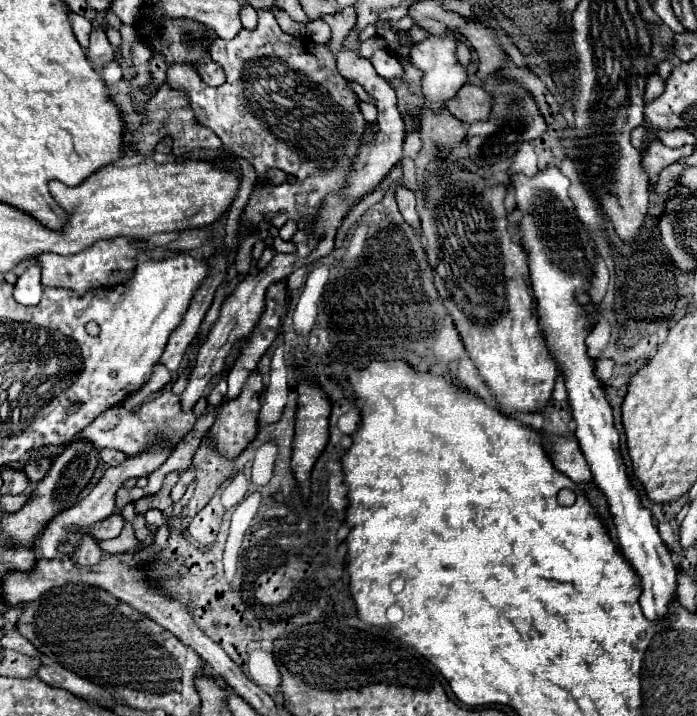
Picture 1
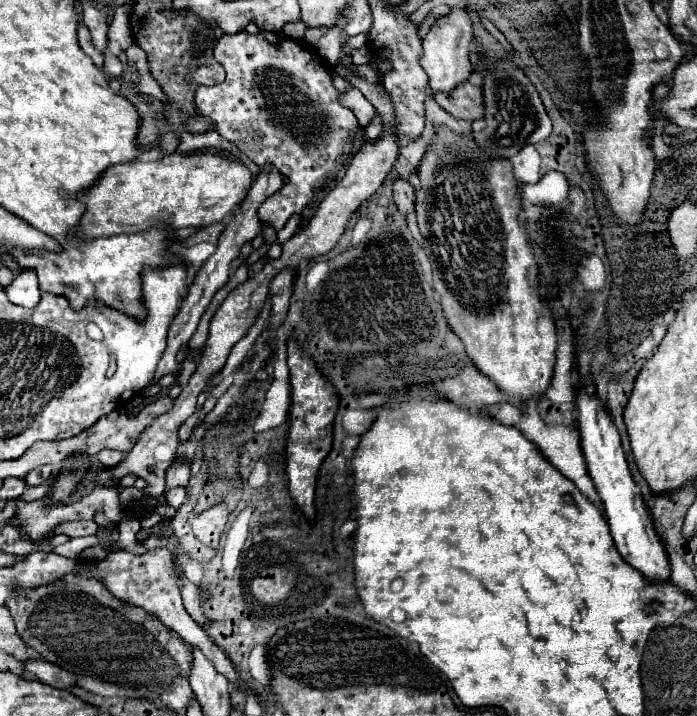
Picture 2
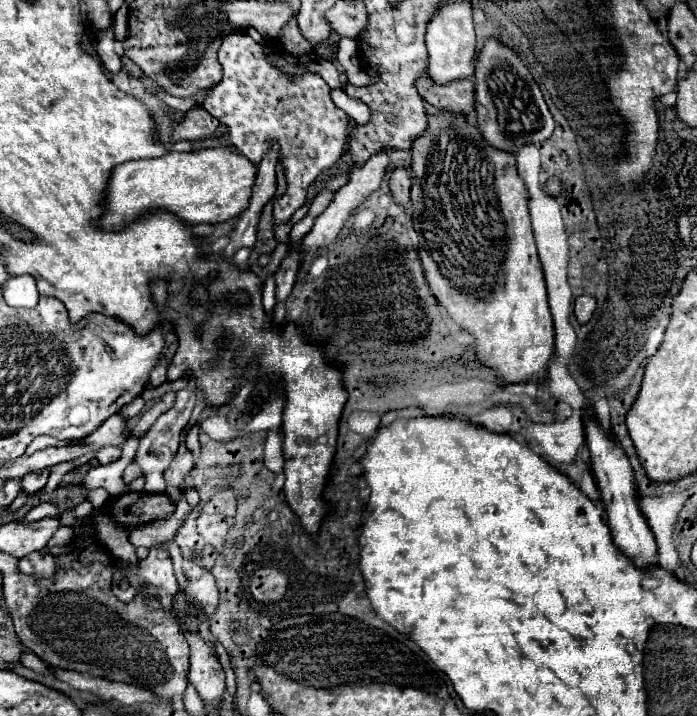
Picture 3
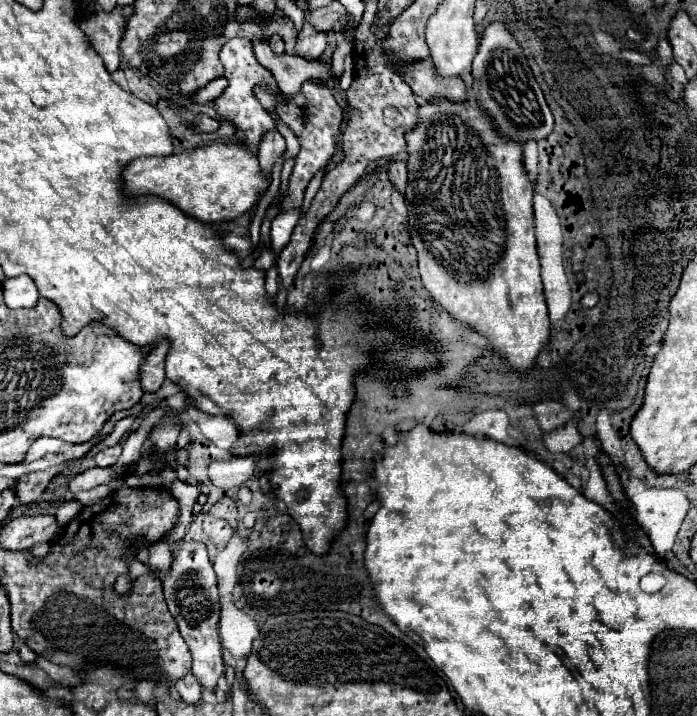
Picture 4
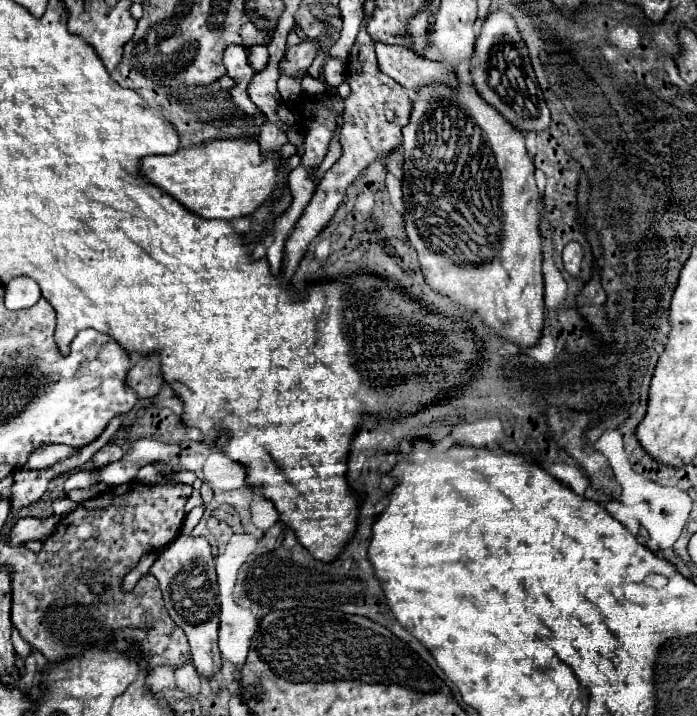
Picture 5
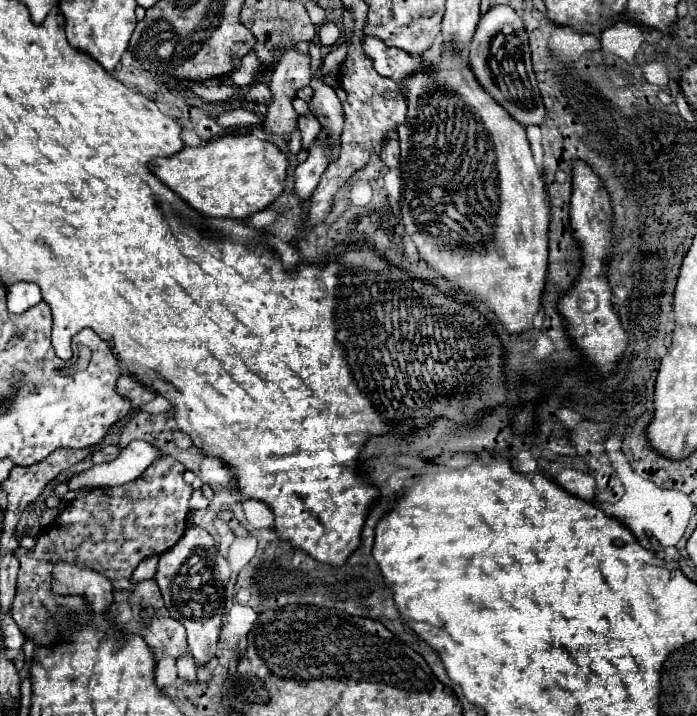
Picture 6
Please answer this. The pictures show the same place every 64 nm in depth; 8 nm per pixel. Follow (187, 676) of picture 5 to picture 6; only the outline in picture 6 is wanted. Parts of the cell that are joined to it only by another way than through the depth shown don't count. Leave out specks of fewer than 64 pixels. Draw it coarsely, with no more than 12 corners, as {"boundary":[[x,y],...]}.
{"boundary":[[190,652],[176,660],[178,676],[184,682],[198,682],[196,664]]}

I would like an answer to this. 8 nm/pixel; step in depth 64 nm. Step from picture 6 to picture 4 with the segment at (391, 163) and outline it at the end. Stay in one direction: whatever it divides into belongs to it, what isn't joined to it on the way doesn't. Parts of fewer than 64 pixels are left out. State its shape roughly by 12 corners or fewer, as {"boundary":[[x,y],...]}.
{"boundary":[[406,162],[388,168],[392,188],[404,196],[408,186]]}

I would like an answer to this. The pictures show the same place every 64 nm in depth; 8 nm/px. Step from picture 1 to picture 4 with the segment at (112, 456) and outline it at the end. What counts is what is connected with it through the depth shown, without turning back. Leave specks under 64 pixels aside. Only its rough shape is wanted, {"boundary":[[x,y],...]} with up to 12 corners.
{"boundary":[[118,448],[96,454],[98,466],[112,466],[118,460]]}

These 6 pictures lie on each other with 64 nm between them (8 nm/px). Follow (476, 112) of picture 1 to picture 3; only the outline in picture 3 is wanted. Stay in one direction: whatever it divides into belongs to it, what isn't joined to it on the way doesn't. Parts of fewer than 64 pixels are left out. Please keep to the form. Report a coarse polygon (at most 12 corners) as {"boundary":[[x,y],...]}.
{"boundary":[[424,74],[420,96],[440,110],[474,116],[474,82],[434,86]]}

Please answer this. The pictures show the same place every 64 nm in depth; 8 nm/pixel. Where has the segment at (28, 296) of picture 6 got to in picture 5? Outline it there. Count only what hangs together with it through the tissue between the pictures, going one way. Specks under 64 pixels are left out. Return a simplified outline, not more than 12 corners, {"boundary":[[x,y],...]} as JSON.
{"boundary":[[28,276],[6,284],[6,306],[24,310],[40,300]]}

